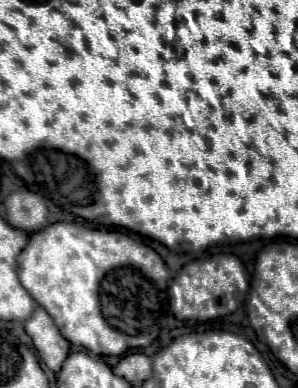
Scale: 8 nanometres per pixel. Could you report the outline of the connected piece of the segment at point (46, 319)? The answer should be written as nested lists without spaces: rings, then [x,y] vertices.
[[[38,306],[34,314],[24,322],[24,330],[32,338],[42,362],[52,372],[58,372],[70,352],[70,342],[60,334],[50,314]]]

